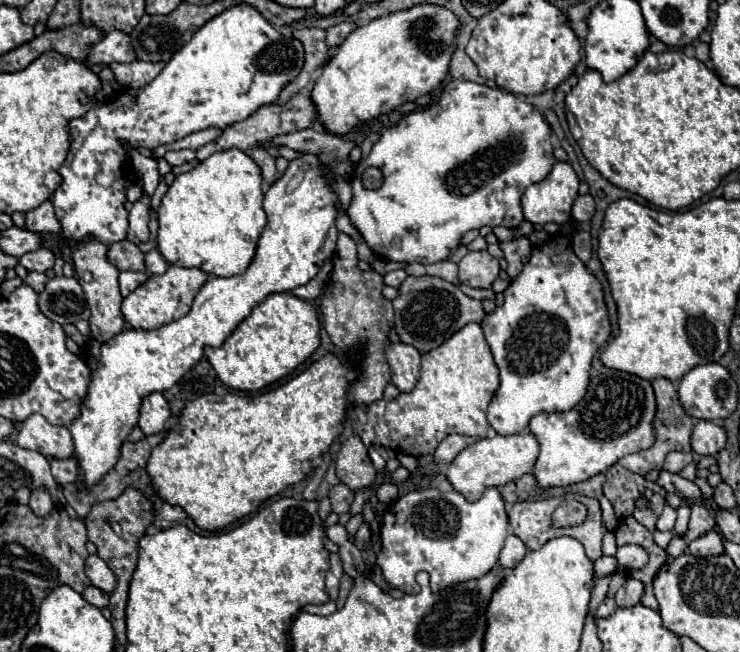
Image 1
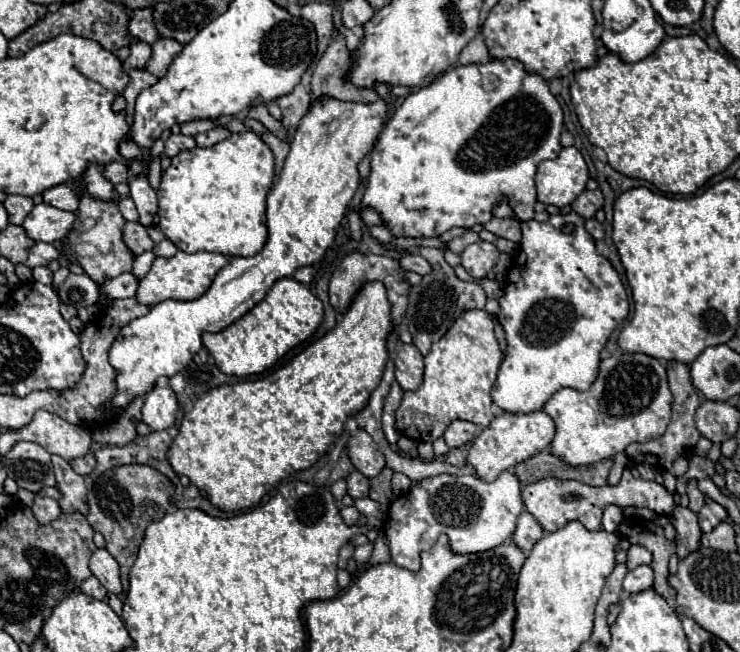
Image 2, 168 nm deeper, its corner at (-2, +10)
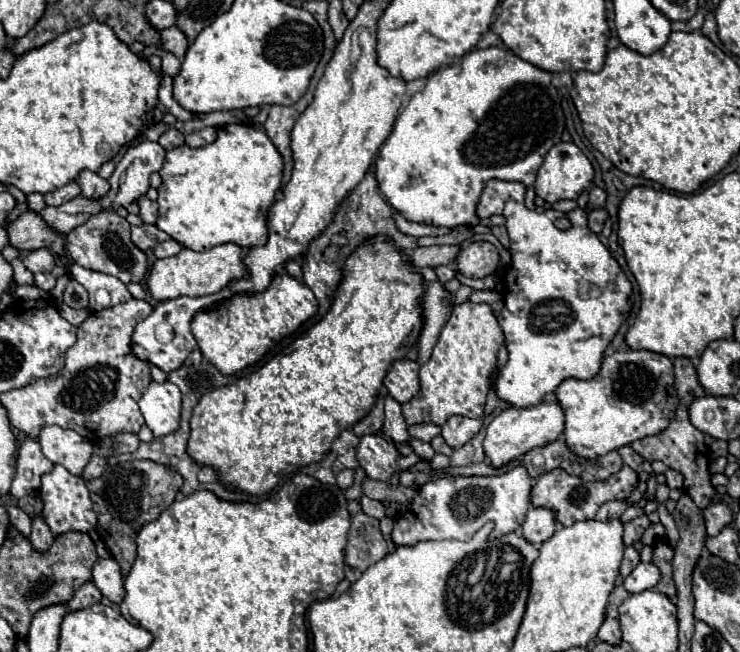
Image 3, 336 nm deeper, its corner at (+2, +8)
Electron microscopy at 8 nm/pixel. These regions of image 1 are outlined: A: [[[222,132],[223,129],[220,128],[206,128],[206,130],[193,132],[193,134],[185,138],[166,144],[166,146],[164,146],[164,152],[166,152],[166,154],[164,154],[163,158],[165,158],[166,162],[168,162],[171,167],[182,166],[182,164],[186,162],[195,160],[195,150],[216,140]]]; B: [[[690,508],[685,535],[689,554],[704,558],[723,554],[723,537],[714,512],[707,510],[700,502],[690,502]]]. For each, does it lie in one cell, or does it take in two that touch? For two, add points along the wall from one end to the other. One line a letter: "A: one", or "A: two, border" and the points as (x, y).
A: two, border (194, 151), (182, 148), (166, 152)
B: two, border (717, 530), (712, 528), (687, 541)

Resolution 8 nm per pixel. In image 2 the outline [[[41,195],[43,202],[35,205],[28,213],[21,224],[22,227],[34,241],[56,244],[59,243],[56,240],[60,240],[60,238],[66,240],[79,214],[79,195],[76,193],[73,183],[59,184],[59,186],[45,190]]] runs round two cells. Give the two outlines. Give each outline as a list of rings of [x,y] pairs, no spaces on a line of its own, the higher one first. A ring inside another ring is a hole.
[[[73,183],[59,184],[54,188],[45,190],[43,194],[43,201],[54,208],[67,211],[78,211],[79,208],[79,195],[73,187]]]
[[[43,201],[34,206],[21,225],[34,241],[56,244],[56,240],[68,238],[78,214],[79,211],[59,210]]]

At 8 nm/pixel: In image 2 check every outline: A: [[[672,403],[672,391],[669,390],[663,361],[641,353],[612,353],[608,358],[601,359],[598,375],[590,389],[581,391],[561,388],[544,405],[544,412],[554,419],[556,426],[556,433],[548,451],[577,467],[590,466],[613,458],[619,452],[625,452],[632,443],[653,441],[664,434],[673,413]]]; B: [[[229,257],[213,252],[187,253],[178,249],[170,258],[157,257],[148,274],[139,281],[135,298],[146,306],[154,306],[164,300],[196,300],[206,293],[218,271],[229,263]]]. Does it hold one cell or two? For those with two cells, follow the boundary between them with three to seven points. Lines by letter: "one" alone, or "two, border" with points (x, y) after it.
A: one
B: one

